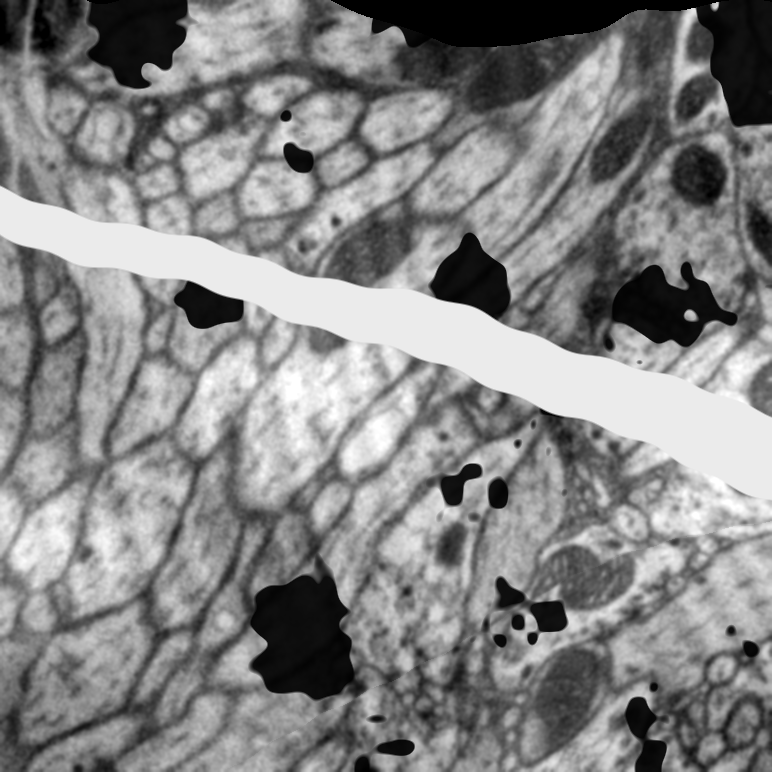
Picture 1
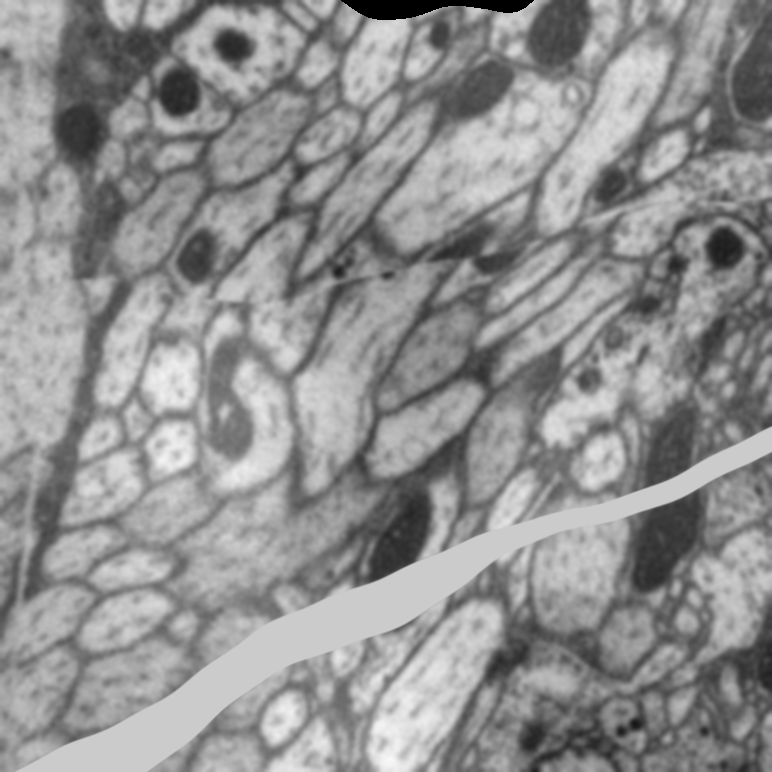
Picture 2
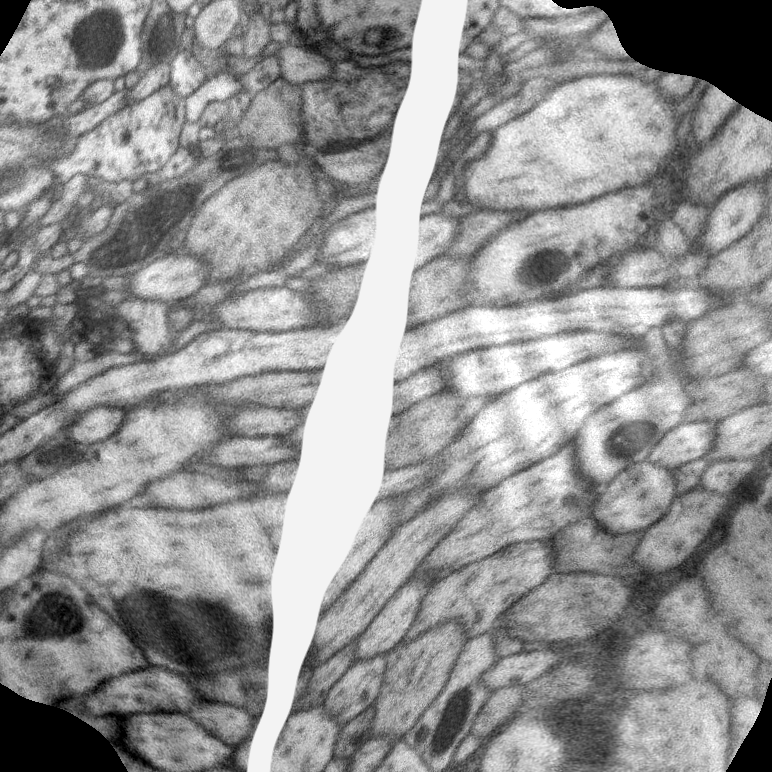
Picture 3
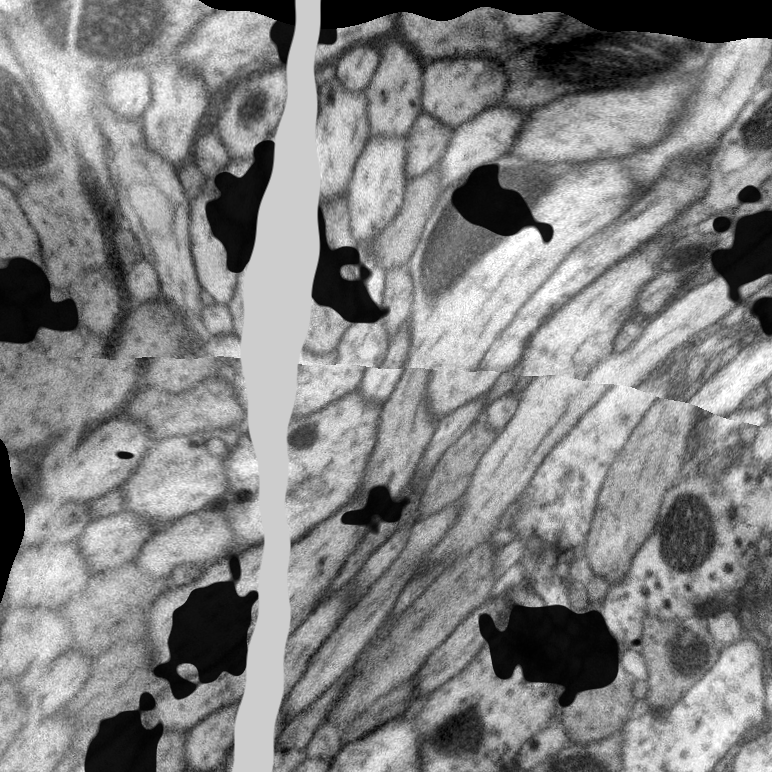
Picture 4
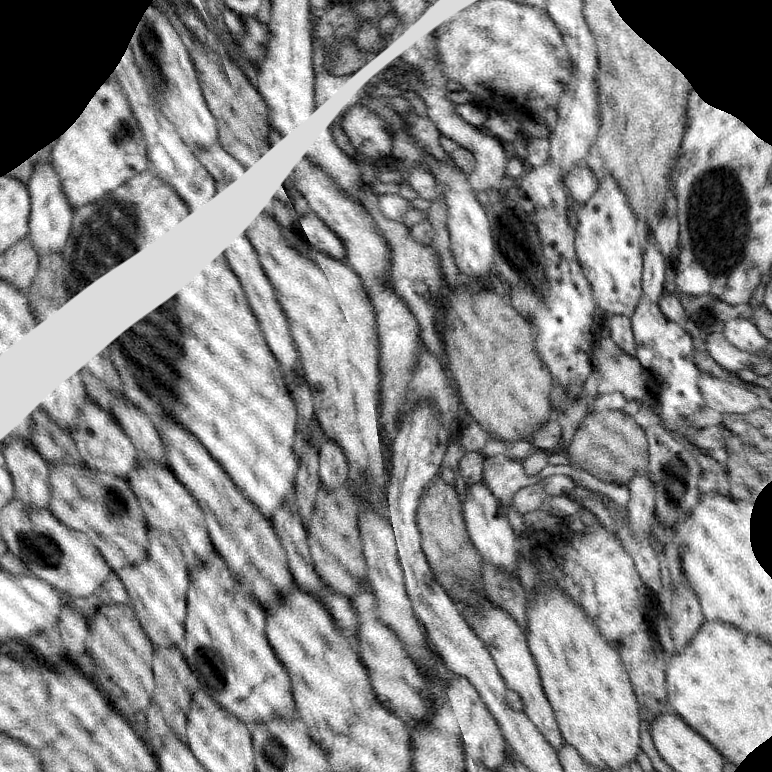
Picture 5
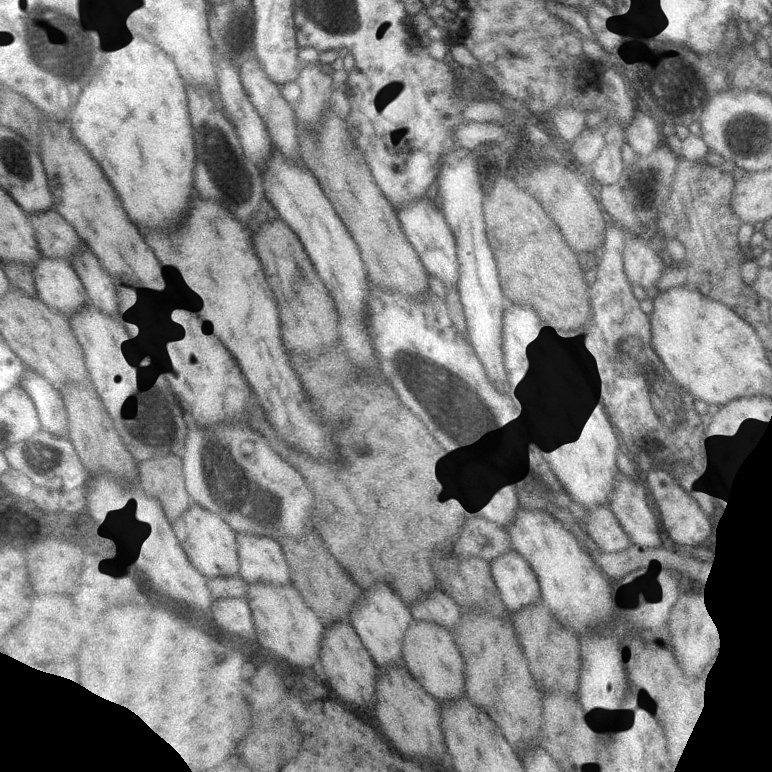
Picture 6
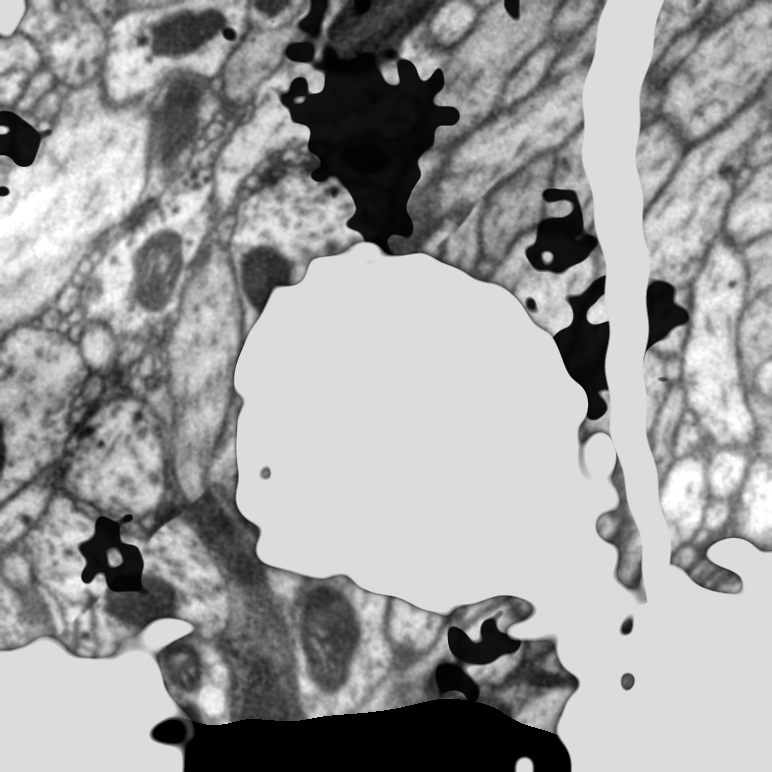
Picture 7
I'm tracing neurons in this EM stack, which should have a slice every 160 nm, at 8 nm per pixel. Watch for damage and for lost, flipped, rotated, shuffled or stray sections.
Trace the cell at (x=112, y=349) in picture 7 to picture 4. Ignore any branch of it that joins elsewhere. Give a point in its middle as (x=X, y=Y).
(x=771, y=438)

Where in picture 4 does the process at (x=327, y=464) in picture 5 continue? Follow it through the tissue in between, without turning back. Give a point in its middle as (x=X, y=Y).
(x=500, y=414)

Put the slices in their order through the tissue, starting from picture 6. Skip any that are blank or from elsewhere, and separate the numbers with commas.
6, 2, 3, 5, 4, 1, 7

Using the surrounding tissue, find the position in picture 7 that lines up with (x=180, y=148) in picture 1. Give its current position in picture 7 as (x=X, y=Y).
(x=682, y=545)

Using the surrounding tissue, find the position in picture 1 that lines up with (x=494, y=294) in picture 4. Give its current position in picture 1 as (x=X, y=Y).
(x=379, y=360)

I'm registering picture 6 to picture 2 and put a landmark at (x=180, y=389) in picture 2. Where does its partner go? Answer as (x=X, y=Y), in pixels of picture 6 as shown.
(x=234, y=552)

